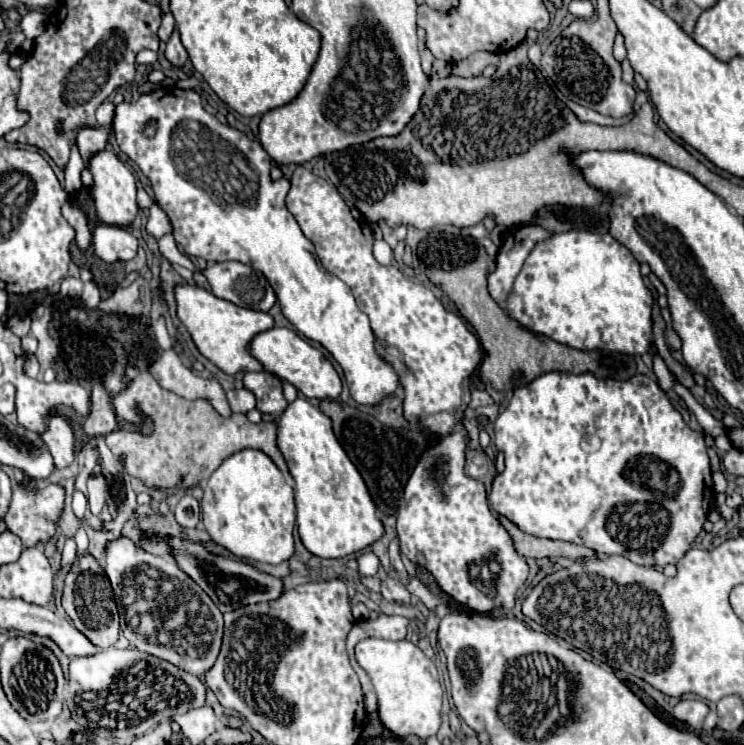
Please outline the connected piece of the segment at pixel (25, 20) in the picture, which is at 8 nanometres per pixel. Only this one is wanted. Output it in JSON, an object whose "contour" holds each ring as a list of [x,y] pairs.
{"contour":[[[28,11],[20,21],[26,39],[36,39],[38,35],[42,35],[42,31],[46,29],[46,19],[48,17],[42,11]]]}

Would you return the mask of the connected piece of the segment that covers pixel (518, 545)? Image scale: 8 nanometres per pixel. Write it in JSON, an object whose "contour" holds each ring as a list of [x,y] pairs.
{"contour":[[[498,515],[498,521],[504,525],[508,535],[514,541],[514,549],[522,557],[532,557],[532,559],[542,559],[542,557],[568,557],[568,559],[592,559],[594,551],[586,549],[584,545],[568,543],[568,541],[552,541],[552,539],[542,539],[528,535],[514,527],[506,517]]]}

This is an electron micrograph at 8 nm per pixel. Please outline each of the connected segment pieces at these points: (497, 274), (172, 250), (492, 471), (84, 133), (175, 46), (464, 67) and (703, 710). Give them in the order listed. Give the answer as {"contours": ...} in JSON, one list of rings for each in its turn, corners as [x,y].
{"contours":[[[[532,225],[532,235],[522,239],[522,241],[514,241],[514,245],[510,245],[508,251],[498,251],[498,259],[496,259],[496,269],[490,273],[488,277],[488,289],[490,295],[494,297],[496,303],[504,303],[512,291],[514,279],[518,277],[526,257],[530,255],[530,251],[534,249],[536,243],[552,237],[554,233],[540,227],[540,225]]],[[[164,235],[162,239],[158,239],[158,245],[160,245],[160,253],[162,253],[168,261],[172,261],[172,263],[176,263],[176,265],[182,265],[182,267],[186,267],[186,269],[190,269],[190,271],[198,271],[198,269],[194,267],[194,263],[190,261],[190,257],[178,251],[176,241],[174,241],[172,235]]],[[[468,449],[466,451],[466,475],[478,479],[484,483],[486,487],[486,493],[490,491],[490,485],[492,485],[492,479],[496,475],[496,467],[494,463],[488,459],[488,455],[484,451],[472,451]]],[[[84,127],[80,133],[78,133],[78,151],[84,159],[84,165],[88,169],[88,161],[92,155],[96,155],[98,151],[106,149],[106,139],[108,139],[108,131],[110,127],[96,127],[96,129],[88,129]]],[[[174,27],[172,37],[170,37],[168,43],[166,43],[166,57],[168,57],[168,61],[170,61],[174,67],[182,67],[184,61],[188,59],[188,53],[186,53],[184,45],[180,43],[180,33],[178,33],[176,27]]],[[[472,53],[470,57],[458,61],[452,69],[452,75],[458,75],[458,77],[476,77],[484,71],[486,65],[498,65],[498,55],[496,53]]],[[[684,699],[674,707],[672,715],[678,721],[688,723],[692,729],[702,729],[702,721],[708,715],[708,705],[698,699]]]]}

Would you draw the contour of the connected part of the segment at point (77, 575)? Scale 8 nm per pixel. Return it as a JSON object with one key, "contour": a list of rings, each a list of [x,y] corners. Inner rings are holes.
{"contour":[[[88,555],[78,557],[72,563],[70,573],[66,575],[66,583],[74,583],[74,607],[76,607],[76,613],[80,617],[84,629],[86,629],[84,635],[90,639],[90,643],[94,643],[100,649],[114,645],[118,641],[118,633],[120,633],[118,607],[114,601],[110,581],[106,579],[100,563]]]}

